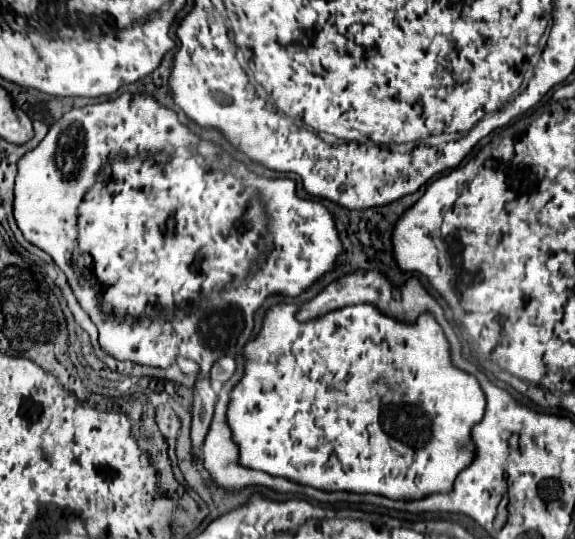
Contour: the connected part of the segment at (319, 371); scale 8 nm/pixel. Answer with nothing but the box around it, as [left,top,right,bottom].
[228,304,486,500]

